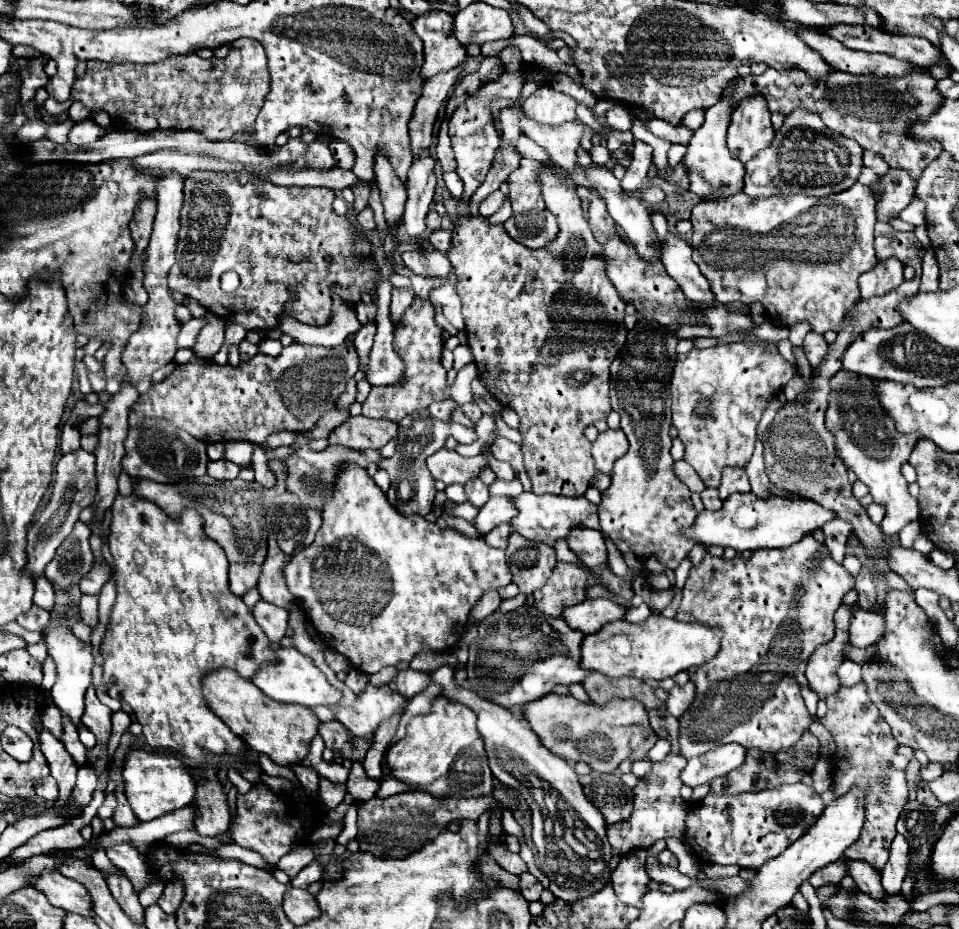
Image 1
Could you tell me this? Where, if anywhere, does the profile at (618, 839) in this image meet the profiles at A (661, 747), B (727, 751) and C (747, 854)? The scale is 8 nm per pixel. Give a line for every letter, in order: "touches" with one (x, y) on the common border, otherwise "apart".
A: touches (661, 760)
B: touches (680, 773)
C: touches (685, 822)

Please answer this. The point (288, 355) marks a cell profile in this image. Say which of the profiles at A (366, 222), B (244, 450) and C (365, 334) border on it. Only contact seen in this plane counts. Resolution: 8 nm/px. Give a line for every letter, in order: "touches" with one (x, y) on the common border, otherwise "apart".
A: apart
B: touches (240, 440)
C: touches (356, 354)

